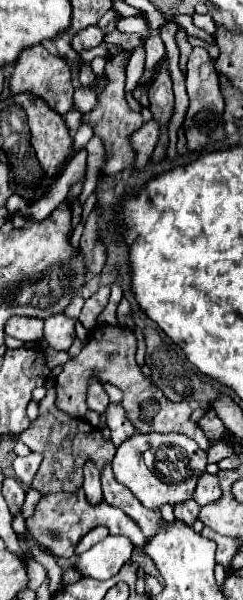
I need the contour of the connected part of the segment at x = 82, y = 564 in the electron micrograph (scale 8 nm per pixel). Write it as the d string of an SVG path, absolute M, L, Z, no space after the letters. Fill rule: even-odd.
M110 534L102 542L98 542L88 552L80 554L76 560L76 568L82 576L90 576L96 580L108 580L130 560L134 544L122 534Z

